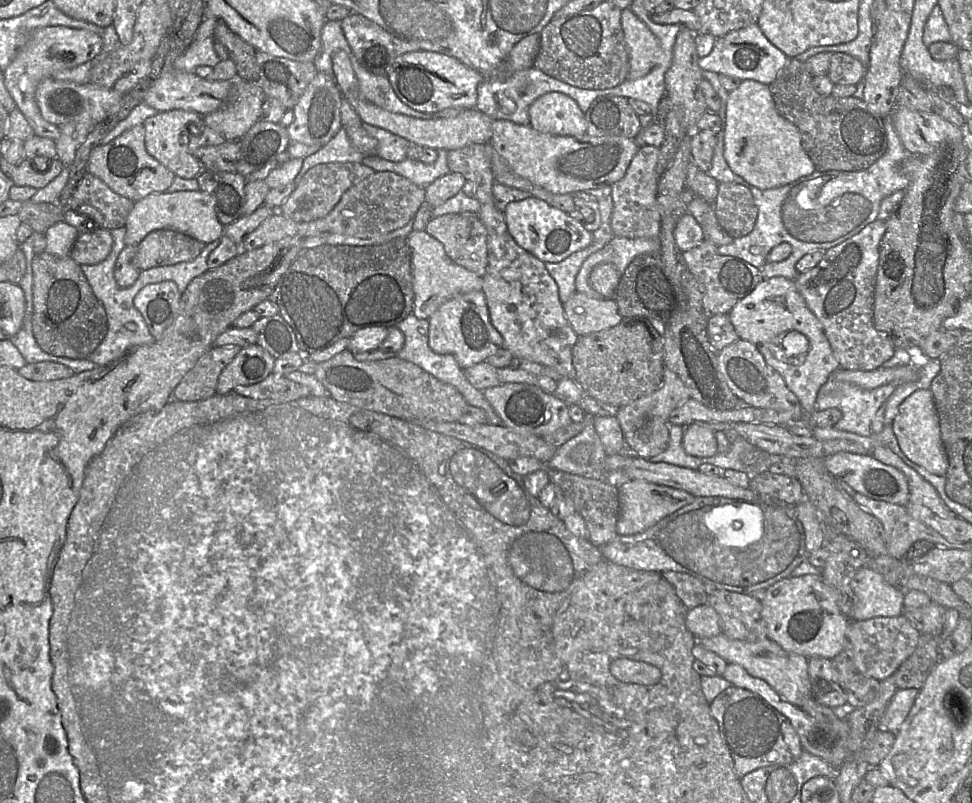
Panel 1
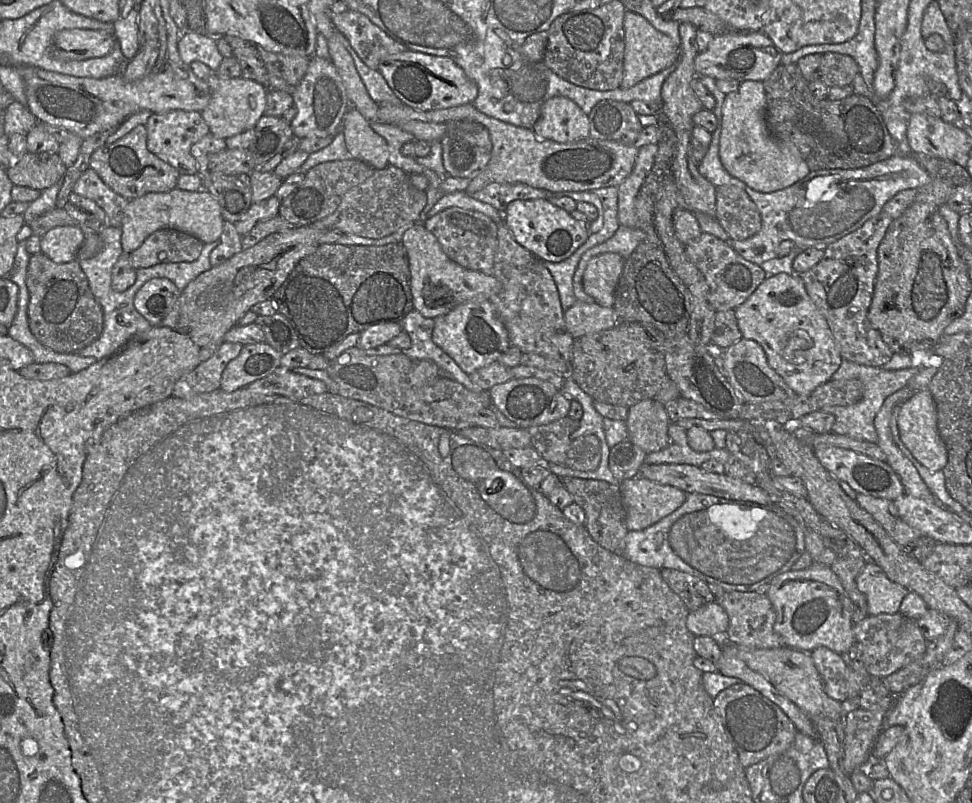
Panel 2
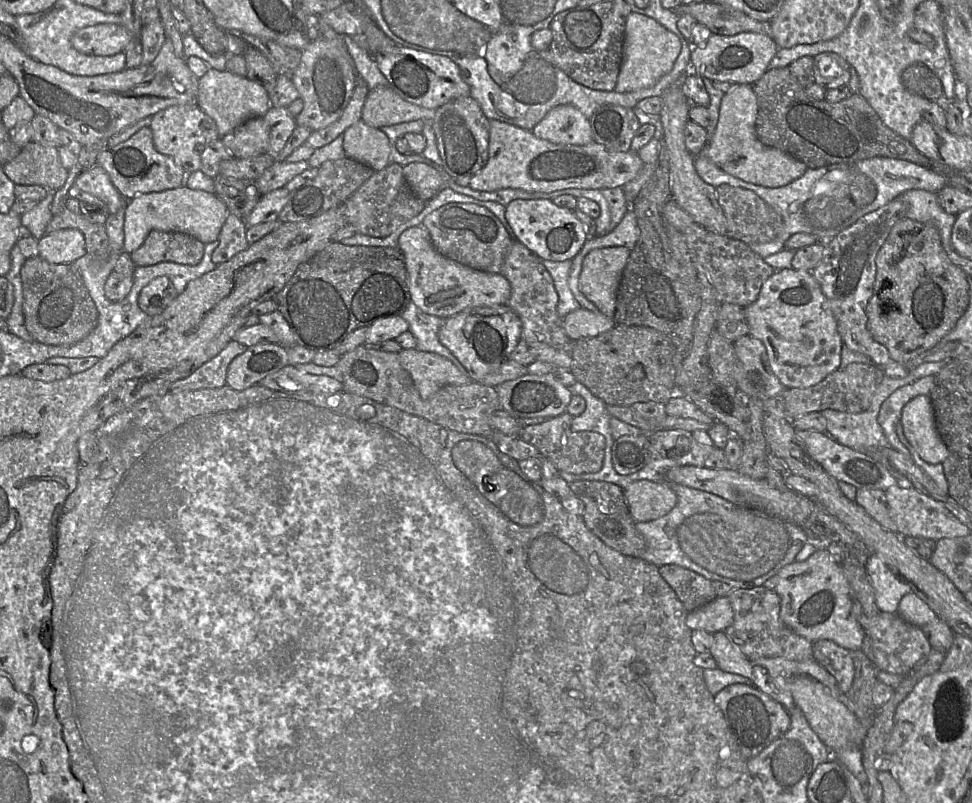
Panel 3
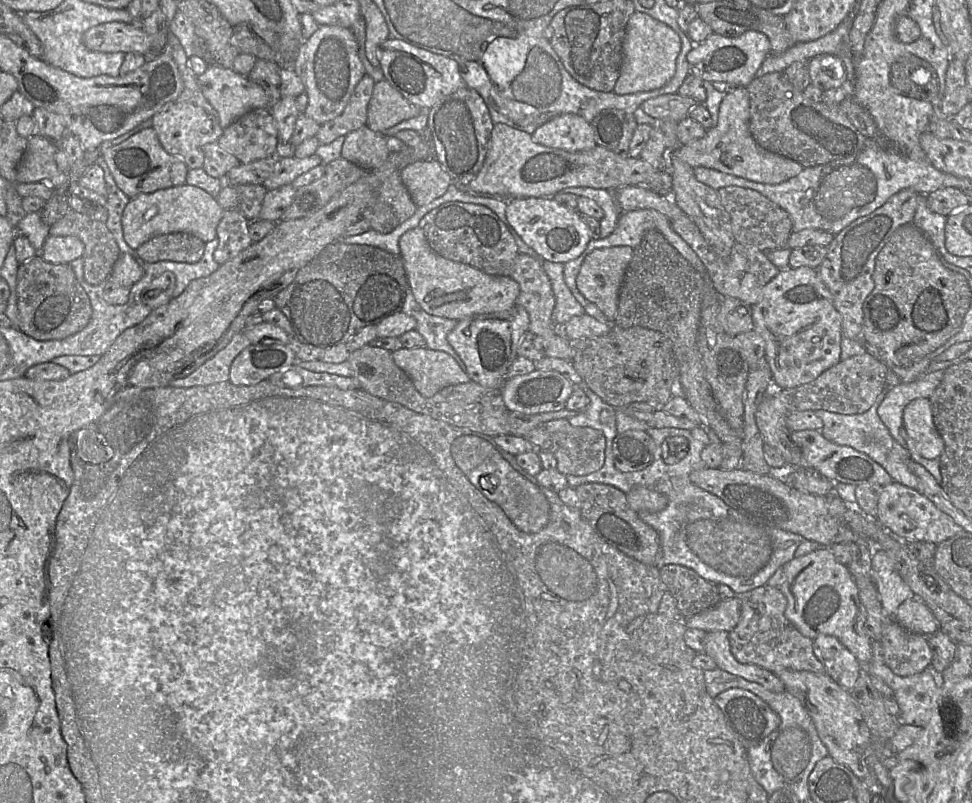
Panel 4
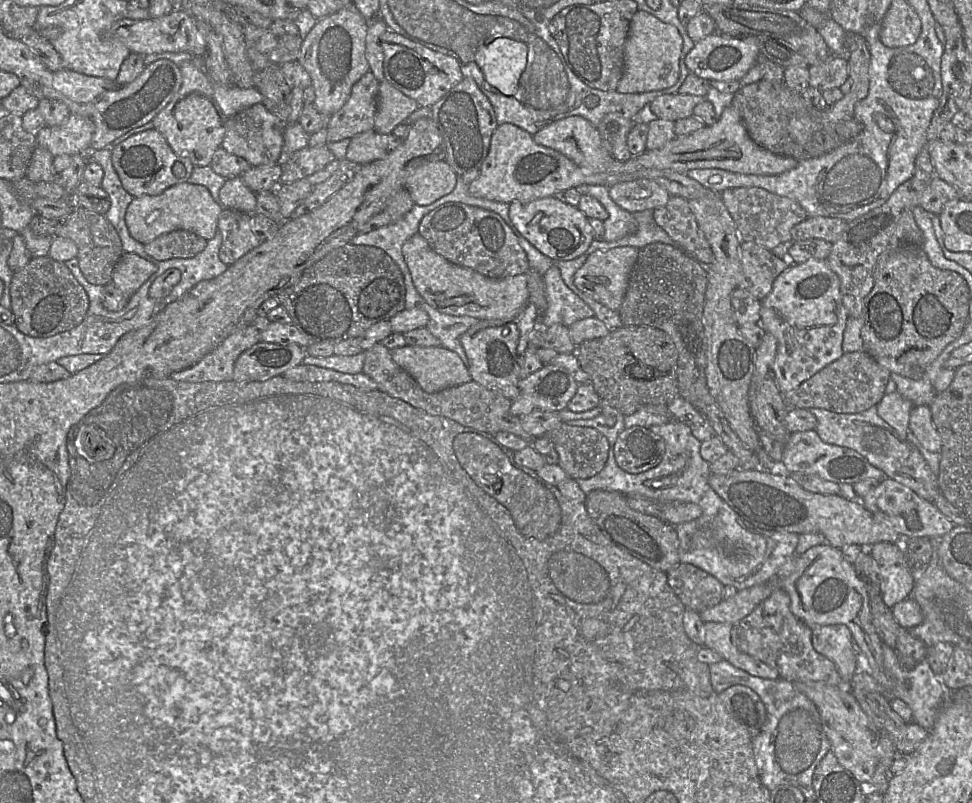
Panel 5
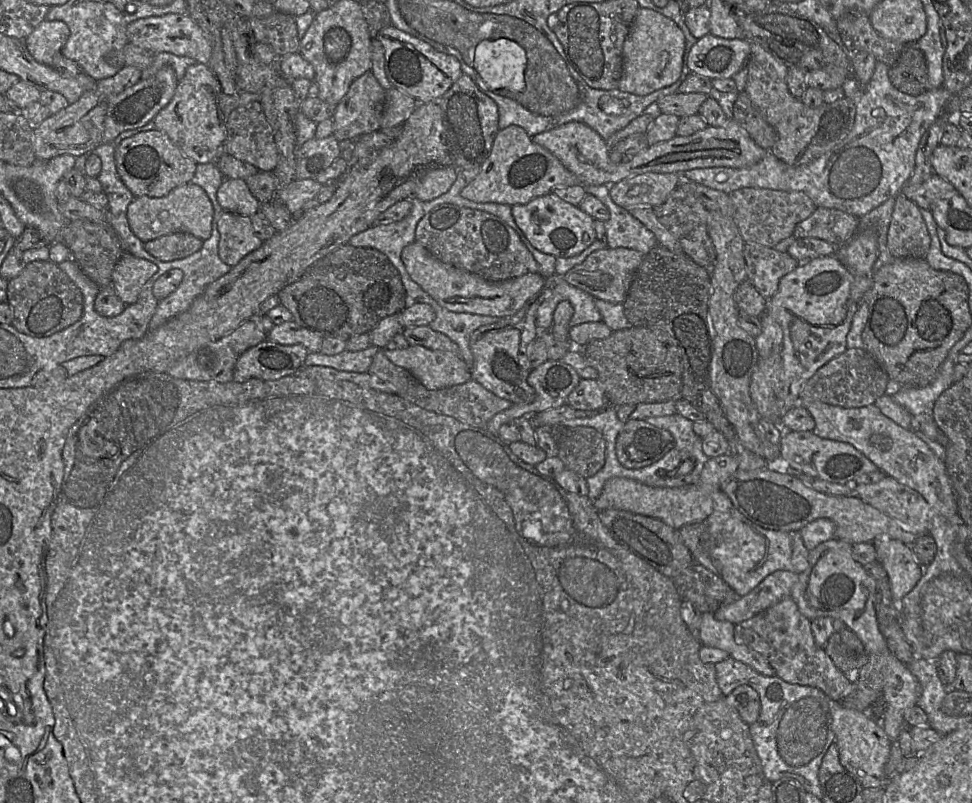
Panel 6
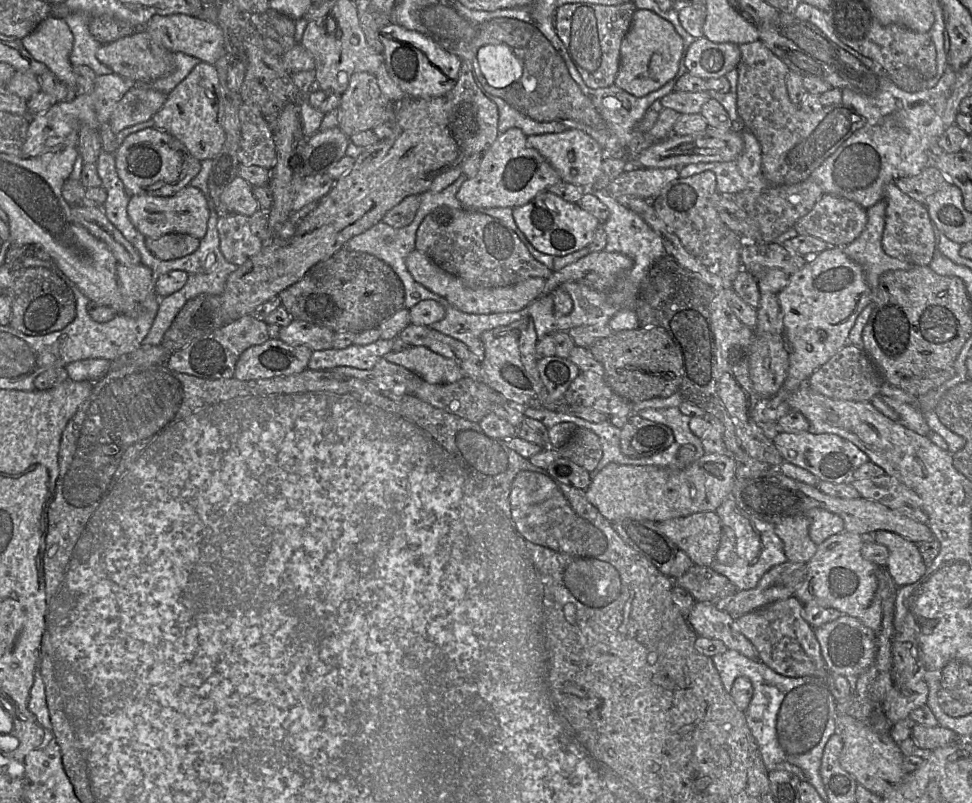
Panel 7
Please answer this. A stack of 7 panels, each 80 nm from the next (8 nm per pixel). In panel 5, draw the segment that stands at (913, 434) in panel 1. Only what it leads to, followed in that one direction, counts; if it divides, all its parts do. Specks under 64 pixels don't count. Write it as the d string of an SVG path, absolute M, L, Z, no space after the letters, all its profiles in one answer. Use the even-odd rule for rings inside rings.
M913 406L910 413L909 429L925 449L931 452L940 452L942 440L933 424L930 406Z

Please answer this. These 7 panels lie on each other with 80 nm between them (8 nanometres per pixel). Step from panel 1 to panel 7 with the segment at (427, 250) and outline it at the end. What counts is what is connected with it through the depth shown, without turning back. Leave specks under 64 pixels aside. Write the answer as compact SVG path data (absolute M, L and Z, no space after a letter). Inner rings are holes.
M414 249L406 257L406 267L413 279L428 290L445 298L456 309L471 314L515 312L527 307L541 296L545 279L530 277L516 284L495 288L470 288L458 277L444 271L427 255Z

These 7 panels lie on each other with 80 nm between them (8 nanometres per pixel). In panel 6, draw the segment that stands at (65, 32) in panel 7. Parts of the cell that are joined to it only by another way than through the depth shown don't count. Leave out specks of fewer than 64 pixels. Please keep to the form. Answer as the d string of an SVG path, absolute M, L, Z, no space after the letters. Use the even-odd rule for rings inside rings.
M44 20L24 42L37 62L52 67L54 56L61 53L69 37L70 29L65 22Z

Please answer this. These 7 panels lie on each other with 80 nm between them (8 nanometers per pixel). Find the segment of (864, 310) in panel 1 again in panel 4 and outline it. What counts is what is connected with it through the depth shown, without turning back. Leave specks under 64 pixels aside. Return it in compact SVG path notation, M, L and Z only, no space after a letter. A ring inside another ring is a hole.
M910 189L899 191L872 213L843 228L827 246L827 254L817 272L831 293L834 307L841 315L843 336L863 341L863 304L874 288L876 257L900 226L913 222L918 196L918 193Z

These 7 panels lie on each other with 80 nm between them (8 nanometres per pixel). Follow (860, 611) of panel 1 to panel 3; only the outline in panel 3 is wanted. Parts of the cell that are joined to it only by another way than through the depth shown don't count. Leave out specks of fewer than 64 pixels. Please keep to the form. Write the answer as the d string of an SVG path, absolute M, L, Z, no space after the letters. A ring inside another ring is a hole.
M871 554L865 569L880 612L897 613L901 599L912 592L911 587L897 578L877 554Z

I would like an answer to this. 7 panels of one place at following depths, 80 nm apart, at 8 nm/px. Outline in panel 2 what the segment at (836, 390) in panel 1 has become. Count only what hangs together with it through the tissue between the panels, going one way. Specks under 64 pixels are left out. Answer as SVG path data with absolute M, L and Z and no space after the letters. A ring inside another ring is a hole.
M842 359L839 369L830 380L858 379L863 383L864 392L862 398L849 406L824 406L822 412L830 413L835 417L832 433L845 435L850 438L876 443L878 436L874 427L874 419L883 405L885 399L898 390L908 386L909 381L924 367L910 367L897 371L887 371L882 367L873 367Z

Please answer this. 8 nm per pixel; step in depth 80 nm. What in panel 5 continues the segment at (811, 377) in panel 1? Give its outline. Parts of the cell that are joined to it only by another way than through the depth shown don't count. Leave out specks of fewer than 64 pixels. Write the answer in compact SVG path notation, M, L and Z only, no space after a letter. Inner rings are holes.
M826 260L792 264L775 279L770 293L760 301L759 323L777 340L772 376L782 395L844 354L843 333L849 316L842 303L839 277Z

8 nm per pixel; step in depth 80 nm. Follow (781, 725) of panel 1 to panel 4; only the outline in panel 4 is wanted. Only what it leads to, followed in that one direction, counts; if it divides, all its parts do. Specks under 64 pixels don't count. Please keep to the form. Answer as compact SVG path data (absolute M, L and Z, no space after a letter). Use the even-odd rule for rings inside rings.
M730 688L718 694L714 702L746 750L758 746L779 726L778 714L748 690Z

